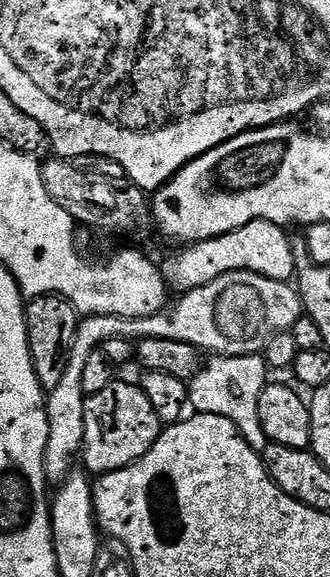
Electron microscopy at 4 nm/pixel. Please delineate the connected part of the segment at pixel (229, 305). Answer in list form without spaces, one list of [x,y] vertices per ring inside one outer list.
[[[234,271],[206,283],[202,287],[192,289],[179,298],[176,306],[165,307],[160,313],[149,317],[90,317],[85,316],[80,322],[74,347],[70,351],[70,364],[66,367],[66,375],[62,375],[62,383],[54,387],[47,394],[48,406],[48,442],[46,443],[46,459],[44,470],[49,482],[62,483],[68,474],[73,472],[75,463],[81,456],[84,448],[84,402],[86,400],[82,391],[82,370],[86,368],[86,359],[97,352],[108,340],[127,338],[139,343],[146,339],[172,339],[182,343],[190,343],[195,349],[208,355],[217,357],[251,357],[260,355],[267,350],[279,333],[292,330],[294,323],[302,315],[302,302],[299,292],[289,282],[266,279],[250,271]]]

